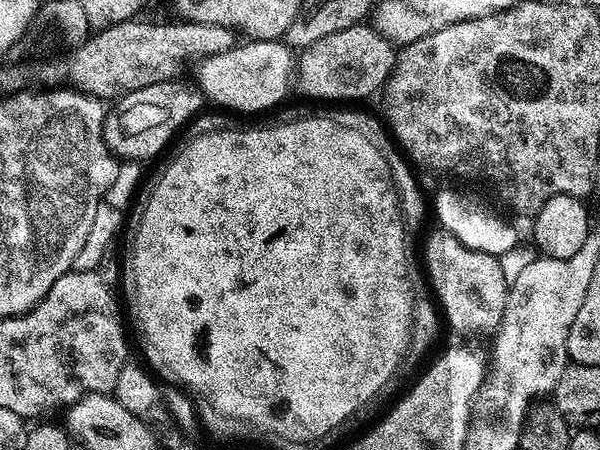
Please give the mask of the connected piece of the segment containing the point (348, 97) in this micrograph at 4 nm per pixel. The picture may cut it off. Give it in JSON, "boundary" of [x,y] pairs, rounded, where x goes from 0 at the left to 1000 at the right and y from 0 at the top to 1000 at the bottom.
{"boundary":[[[617,53],[575,60],[575,69],[528,87],[497,120],[495,189],[532,229],[598,229],[603,216],[630,209],[643,191],[660,124],[660,102]]]}

